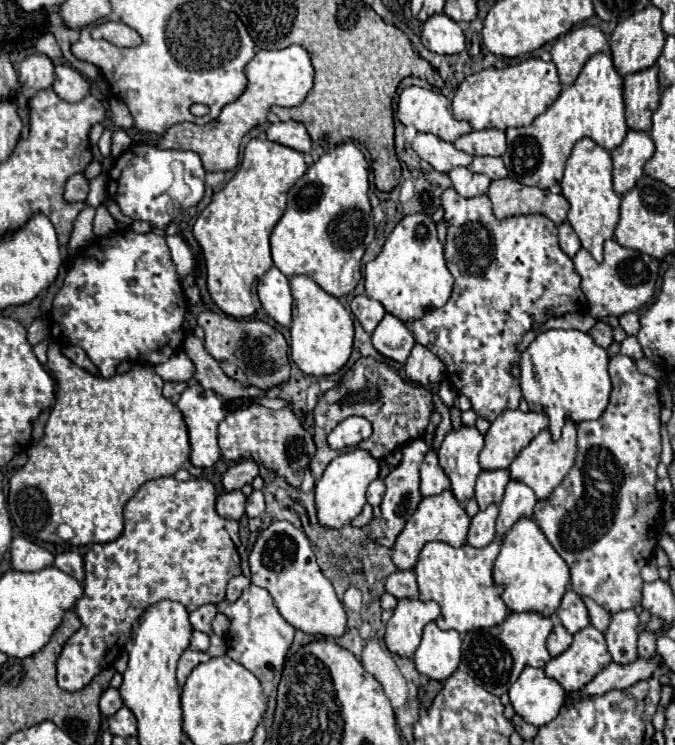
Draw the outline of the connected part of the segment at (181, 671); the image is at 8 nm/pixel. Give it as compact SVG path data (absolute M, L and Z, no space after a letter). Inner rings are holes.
M186 649L186 651L180 655L180 659L178 659L178 669L176 669L178 685L184 687L184 683L186 683L188 675L190 675L190 671L192 671L198 663L204 663L204 661L208 661L208 659L210 659L210 657L208 657L206 653L202 653L202 651L190 651L190 649Z

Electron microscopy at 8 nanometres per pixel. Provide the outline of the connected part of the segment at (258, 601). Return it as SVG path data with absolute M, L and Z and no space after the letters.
M250 585L248 589L242 591L236 603L222 601L218 605L218 611L222 611L230 619L230 629L226 633L226 645L228 645L226 655L242 663L246 669L254 671L254 675L258 675L262 683L272 681L274 675L284 665L286 651L292 645L296 629L278 613L274 601L270 599L270 593L266 589Z

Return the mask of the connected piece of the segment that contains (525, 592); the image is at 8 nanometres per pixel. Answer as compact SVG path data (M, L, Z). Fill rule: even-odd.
M522 517L502 537L500 555L494 563L494 581L504 585L502 599L510 611L542 611L544 615L554 615L566 593L570 571L566 561L548 543L538 523L532 517Z

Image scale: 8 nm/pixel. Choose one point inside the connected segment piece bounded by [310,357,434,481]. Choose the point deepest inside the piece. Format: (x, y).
(399, 411)

